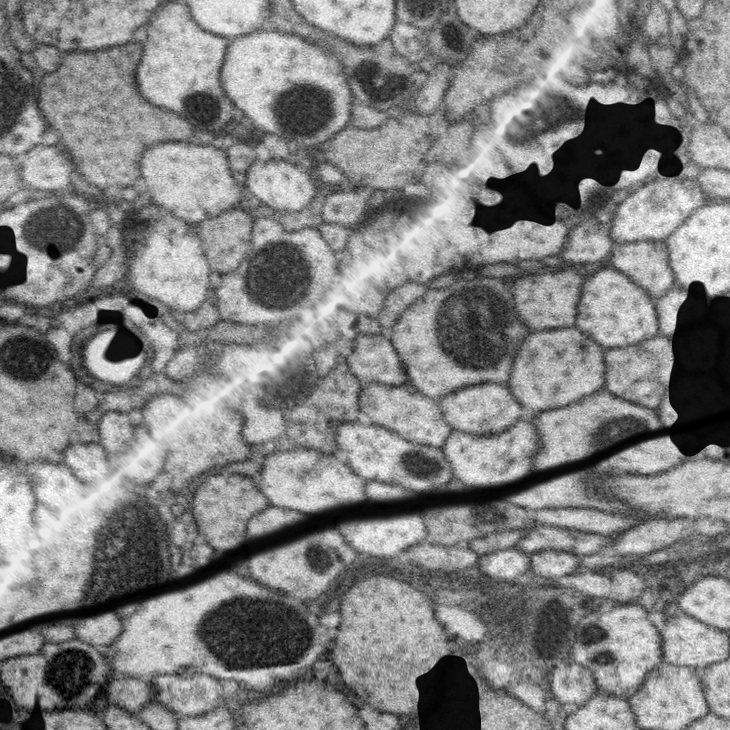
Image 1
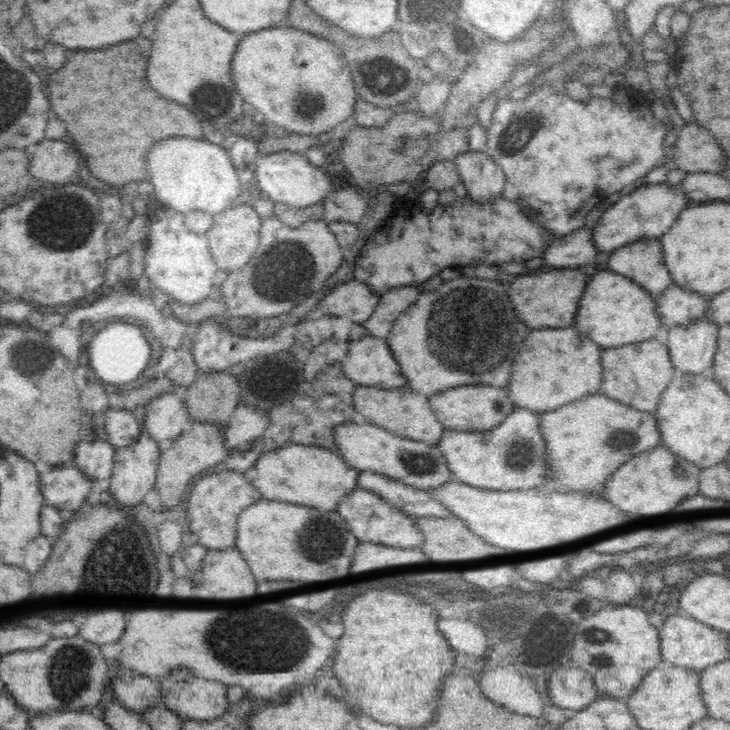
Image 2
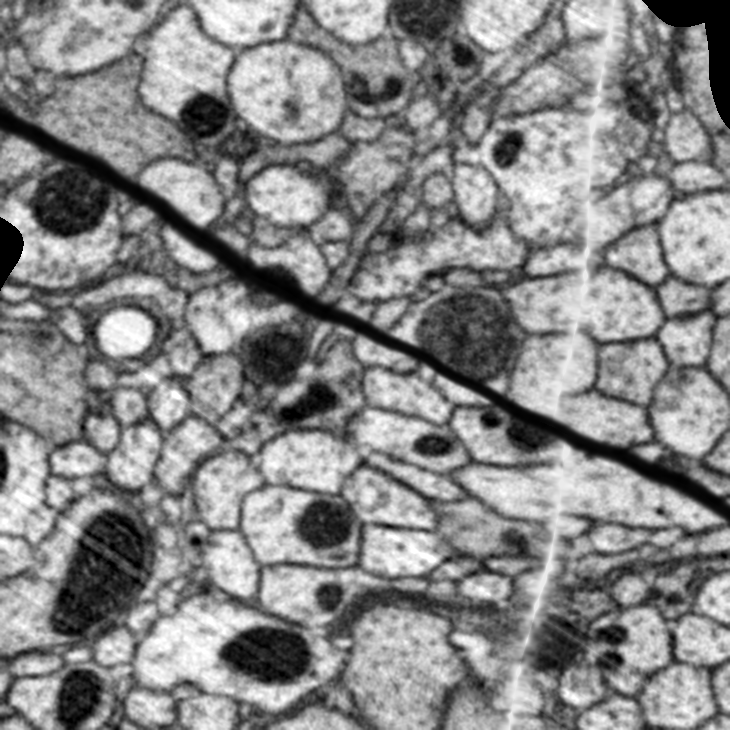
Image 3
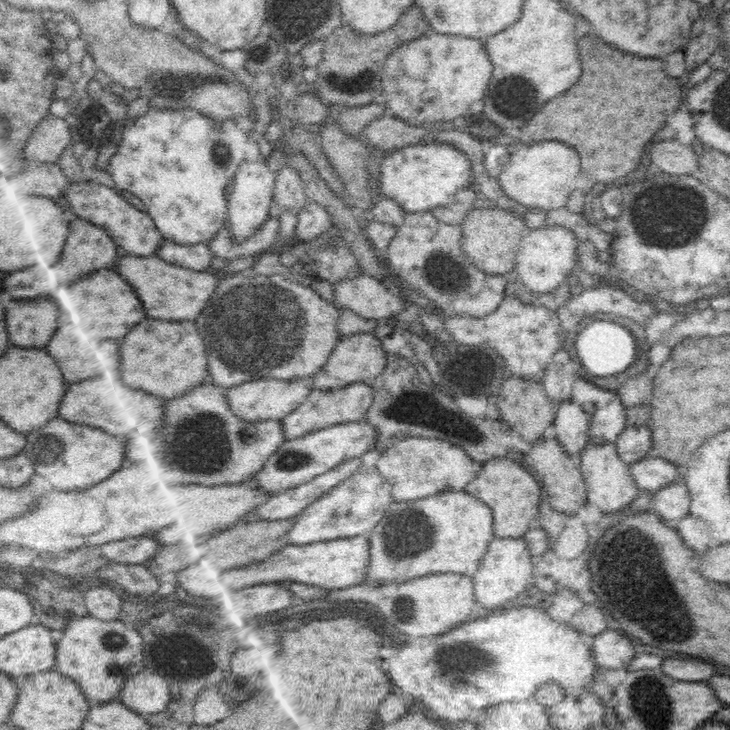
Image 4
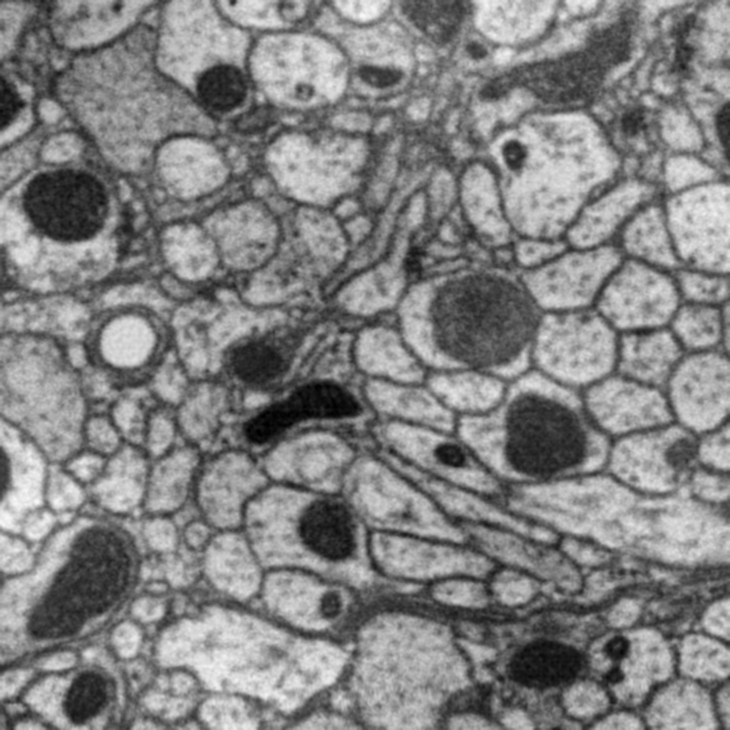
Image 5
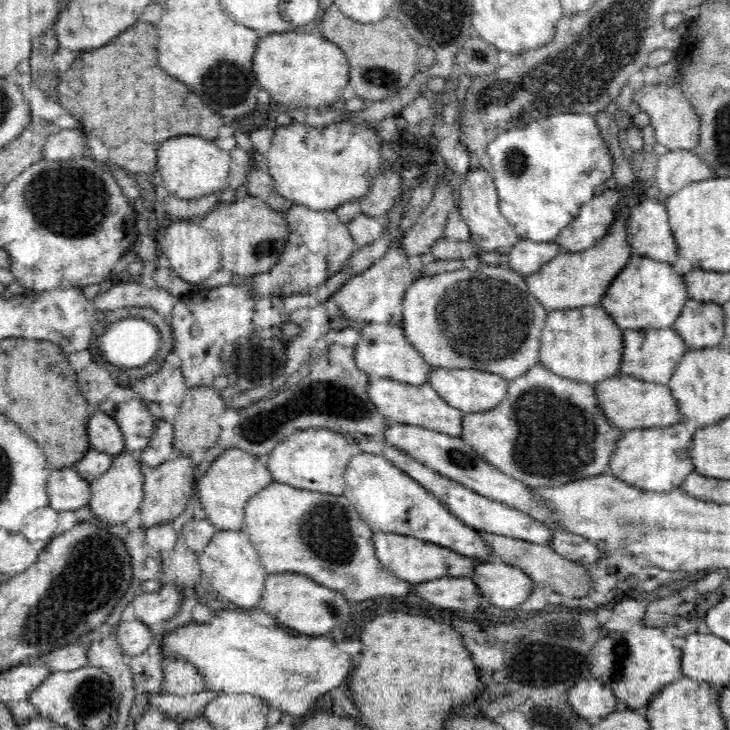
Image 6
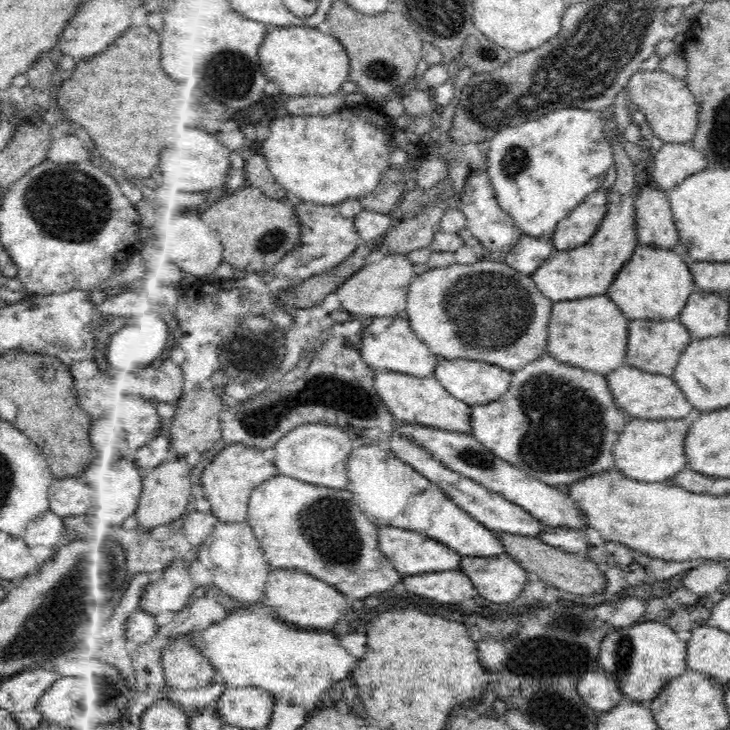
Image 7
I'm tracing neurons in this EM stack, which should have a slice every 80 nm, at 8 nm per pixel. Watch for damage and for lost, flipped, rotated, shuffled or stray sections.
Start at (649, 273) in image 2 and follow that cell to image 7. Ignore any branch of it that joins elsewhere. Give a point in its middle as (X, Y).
(656, 225)

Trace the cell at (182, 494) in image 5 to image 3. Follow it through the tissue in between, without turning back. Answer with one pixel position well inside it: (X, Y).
(184, 447)

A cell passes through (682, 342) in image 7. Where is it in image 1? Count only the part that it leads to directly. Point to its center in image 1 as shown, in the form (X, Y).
(641, 373)

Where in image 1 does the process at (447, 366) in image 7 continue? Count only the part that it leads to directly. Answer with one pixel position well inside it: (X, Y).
(484, 409)

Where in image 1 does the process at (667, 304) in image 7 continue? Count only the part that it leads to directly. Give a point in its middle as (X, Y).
(614, 311)

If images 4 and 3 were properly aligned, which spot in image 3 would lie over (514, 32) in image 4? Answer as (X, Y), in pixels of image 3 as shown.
(210, 44)

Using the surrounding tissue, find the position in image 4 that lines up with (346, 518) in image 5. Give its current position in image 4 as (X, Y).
(386, 525)

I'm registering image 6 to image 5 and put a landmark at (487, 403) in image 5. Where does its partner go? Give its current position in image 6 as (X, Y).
(487, 403)

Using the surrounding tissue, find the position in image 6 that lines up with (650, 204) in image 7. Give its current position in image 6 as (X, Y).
(649, 211)

